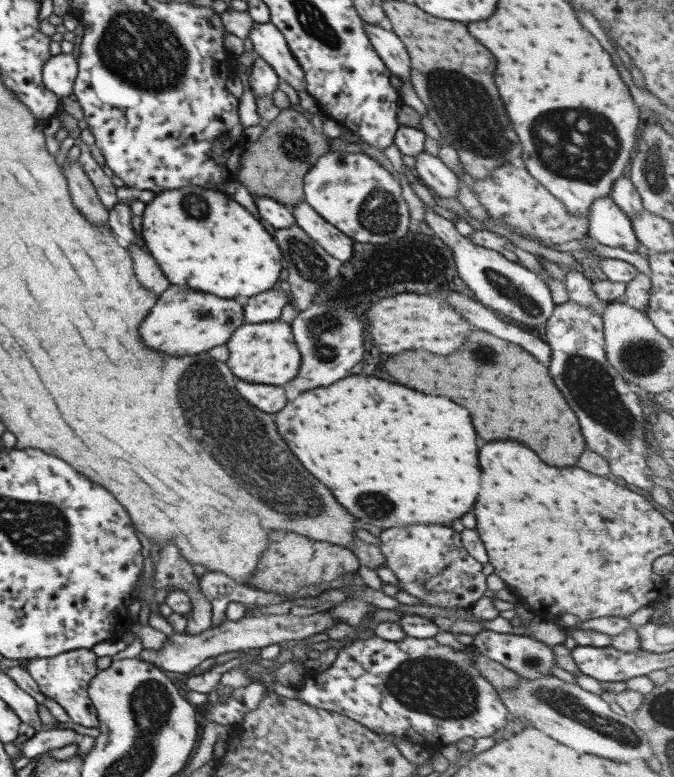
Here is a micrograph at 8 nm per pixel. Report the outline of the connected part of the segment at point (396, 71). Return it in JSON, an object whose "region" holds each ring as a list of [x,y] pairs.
{"region":[[[364,22],[364,31],[375,48],[377,56],[384,62],[390,73],[402,82],[411,82],[411,64],[407,48],[392,29]]]}

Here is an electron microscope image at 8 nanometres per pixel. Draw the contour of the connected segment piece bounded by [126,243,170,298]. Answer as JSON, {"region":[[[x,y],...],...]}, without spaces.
{"region":[[[126,244],[126,249],[130,251],[132,259],[134,259],[134,272],[138,276],[138,281],[142,283],[146,289],[150,289],[152,293],[156,293],[156,298],[160,297],[162,292],[170,286],[168,278],[160,272],[158,264],[154,262],[152,256],[146,254],[146,250],[142,246],[134,246],[134,244]]]}

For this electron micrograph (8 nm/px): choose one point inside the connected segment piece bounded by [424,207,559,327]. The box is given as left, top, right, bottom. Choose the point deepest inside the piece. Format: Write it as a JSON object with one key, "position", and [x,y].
{"position":[504,285]}

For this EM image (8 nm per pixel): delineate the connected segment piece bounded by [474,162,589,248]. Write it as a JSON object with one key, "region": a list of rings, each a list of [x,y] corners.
{"region":[[[508,162],[491,170],[489,178],[474,180],[474,192],[490,218],[498,224],[506,223],[514,229],[526,232],[528,239],[539,244],[542,241],[543,246],[552,248],[551,244],[562,244],[588,234],[588,217],[570,214],[570,210],[566,210],[566,206],[540,185],[526,168],[519,169]]]}

